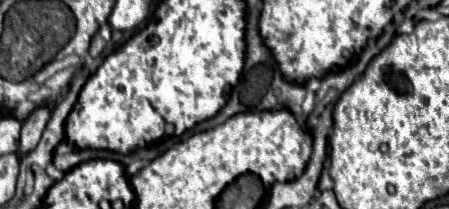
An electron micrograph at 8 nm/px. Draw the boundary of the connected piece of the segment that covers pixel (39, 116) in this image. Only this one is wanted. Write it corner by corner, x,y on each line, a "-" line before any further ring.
37,108
25,122
23,122
23,128
21,128
21,138
19,138
19,154
21,158
25,156
25,152
31,152
39,138
41,138
41,132
45,130
45,124
49,120
51,112
49,108

